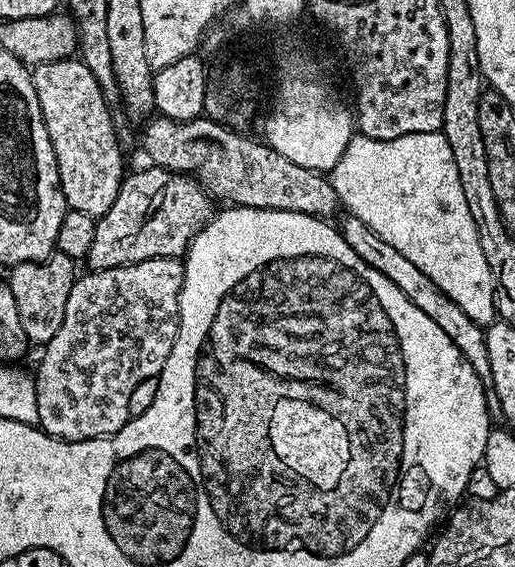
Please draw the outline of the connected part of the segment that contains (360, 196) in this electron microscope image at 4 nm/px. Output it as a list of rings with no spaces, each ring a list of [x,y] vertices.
[[[415,132],[407,136],[399,136],[395,140],[375,140],[364,136],[354,136],[347,144],[343,156],[333,166],[331,181],[337,193],[338,203],[344,209],[346,206],[352,217],[363,220],[363,224],[367,224],[367,228],[371,228],[371,232],[383,236],[383,240],[387,240],[387,244],[392,244],[397,251],[403,252],[403,256],[407,256],[407,260],[411,260],[411,264],[415,264],[415,268],[420,268],[427,276],[431,276],[431,280],[435,280],[435,284],[439,284],[439,288],[443,288],[443,292],[447,292],[447,296],[451,296],[451,300],[455,300],[455,304],[459,304],[459,308],[463,308],[463,312],[467,312],[467,316],[471,316],[471,320],[475,320],[483,328],[494,321],[493,273],[491,268],[487,268],[487,259],[483,256],[483,248],[479,248],[479,236],[475,232],[475,220],[471,220],[471,212],[463,200],[463,187],[459,184],[459,171],[455,168],[455,159],[451,156],[451,148],[447,144],[444,134],[440,132]]]

